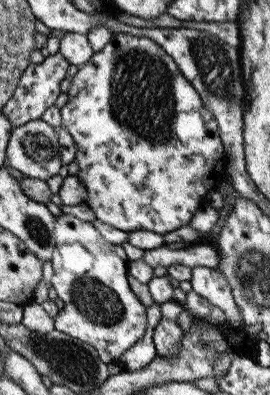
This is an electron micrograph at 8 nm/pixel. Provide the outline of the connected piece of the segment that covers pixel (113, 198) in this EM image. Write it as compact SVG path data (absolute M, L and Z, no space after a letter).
M137 32L131 35L124 33L113 34L104 49L94 53L90 57L90 62L83 65L76 73L67 93L68 102L60 109L61 125L72 135L77 147L78 155L75 156L75 160L80 168L77 176L80 177L80 180L86 186L88 192L86 203L94 211L95 219L102 221L102 223L107 223L116 229L127 232L150 230L164 235L166 232L188 225L195 213L204 205L207 205L207 193L216 190L221 183L224 183L229 178L227 177L228 159L214 116L204 106L194 86L184 78L173 57L152 39L146 37L146 35Z

